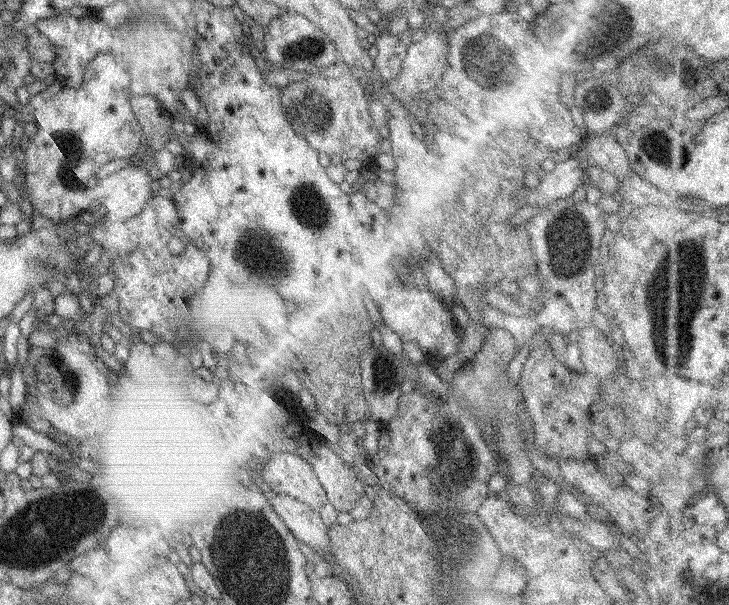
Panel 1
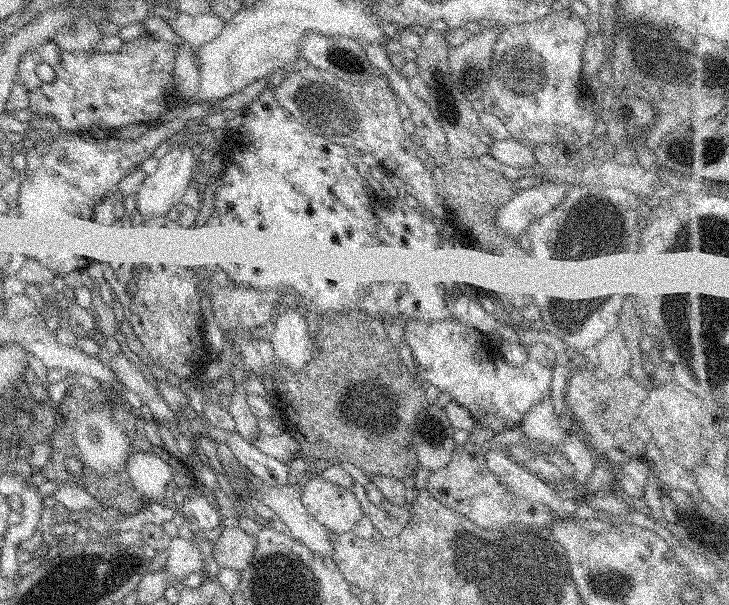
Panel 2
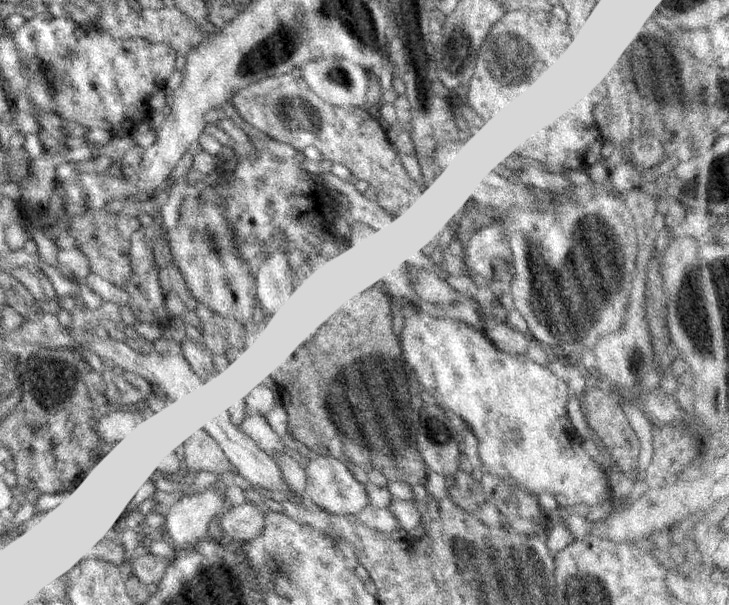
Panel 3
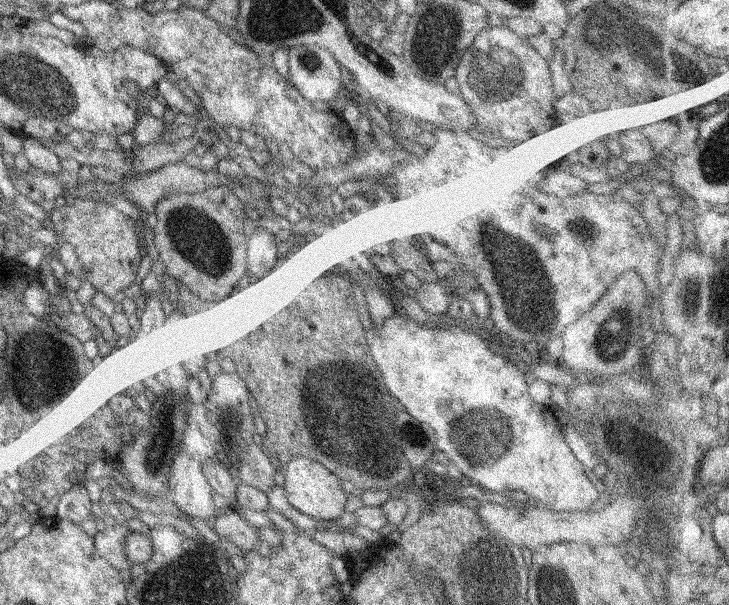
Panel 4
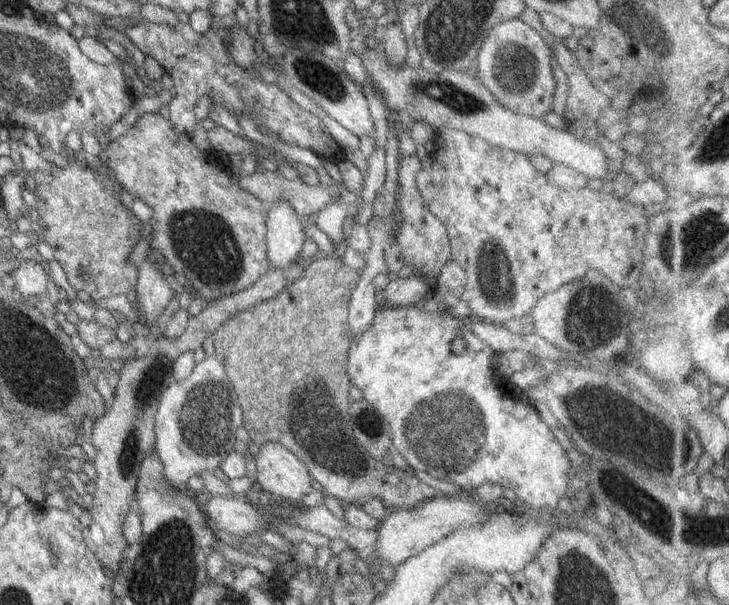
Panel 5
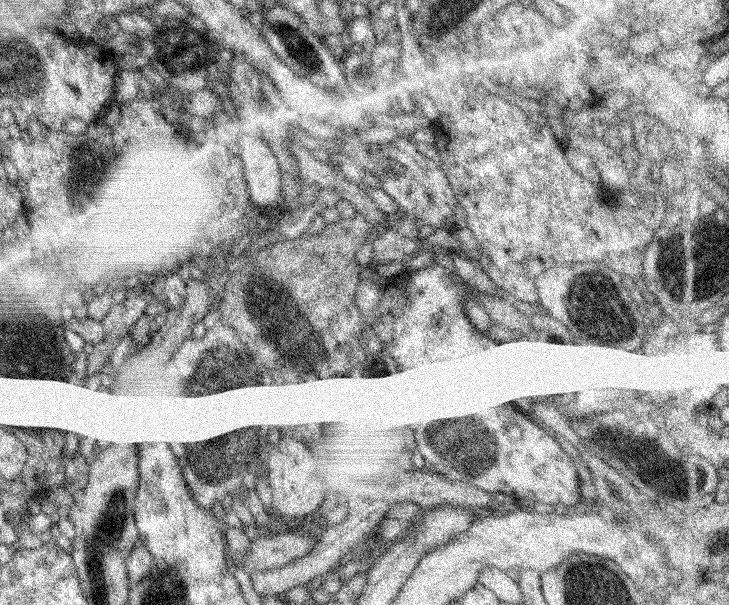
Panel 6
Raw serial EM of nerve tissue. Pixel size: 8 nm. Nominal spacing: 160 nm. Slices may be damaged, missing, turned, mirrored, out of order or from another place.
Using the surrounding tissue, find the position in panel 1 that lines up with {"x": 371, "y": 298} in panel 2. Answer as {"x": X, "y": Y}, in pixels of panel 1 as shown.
{"x": 331, "y": 266}

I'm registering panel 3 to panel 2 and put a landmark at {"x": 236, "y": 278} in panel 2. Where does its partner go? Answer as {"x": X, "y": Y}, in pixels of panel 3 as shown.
{"x": 221, "y": 248}

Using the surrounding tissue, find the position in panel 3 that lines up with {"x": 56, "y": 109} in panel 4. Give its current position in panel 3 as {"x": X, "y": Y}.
{"x": 48, "y": 96}

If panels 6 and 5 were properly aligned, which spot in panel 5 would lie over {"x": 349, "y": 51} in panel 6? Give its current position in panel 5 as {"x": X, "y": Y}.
{"x": 347, "y": 57}

